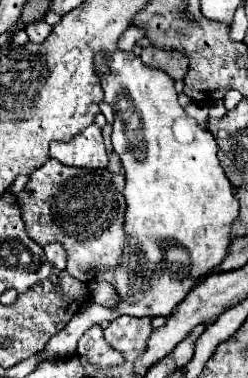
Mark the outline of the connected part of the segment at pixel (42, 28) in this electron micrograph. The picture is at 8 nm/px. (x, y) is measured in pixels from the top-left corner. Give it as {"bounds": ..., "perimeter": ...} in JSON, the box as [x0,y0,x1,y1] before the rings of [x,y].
{"bounds":[25,21,51,43],"perimeter":[[[37,21],[37,23],[31,23],[31,25],[27,25],[25,27],[25,31],[27,31],[27,35],[29,35],[29,41],[33,41],[33,43],[39,43],[39,41],[43,41],[43,39],[47,39],[47,35],[51,33],[51,25],[47,25],[45,21]]]}

